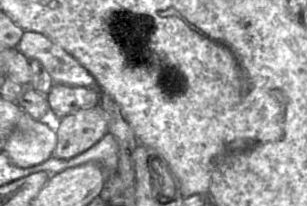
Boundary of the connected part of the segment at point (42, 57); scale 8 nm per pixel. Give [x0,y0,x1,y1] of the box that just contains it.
[16,31,100,94]

